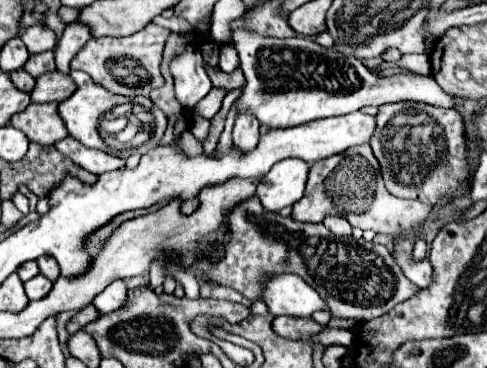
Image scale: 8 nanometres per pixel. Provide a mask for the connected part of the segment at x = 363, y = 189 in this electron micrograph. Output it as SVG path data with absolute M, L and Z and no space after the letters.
M353 146L343 154L315 162L309 172L307 190L299 202L293 206L293 218L301 222L323 222L325 216L343 216L351 226L361 230L375 230L383 234L405 234L415 224L421 226L429 216L431 206L417 200L395 198L387 192L379 164L369 146Z

